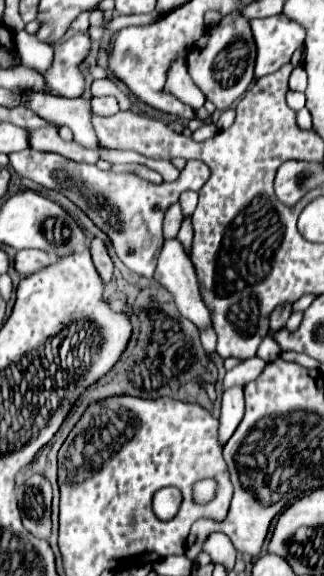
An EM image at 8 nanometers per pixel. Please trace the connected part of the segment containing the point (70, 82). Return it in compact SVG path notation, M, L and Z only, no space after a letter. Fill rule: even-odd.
M74 34L64 42L52 46L54 60L52 66L42 72L46 82L46 92L60 98L78 98L86 88L86 78L80 68L90 54L92 42L86 34Z

